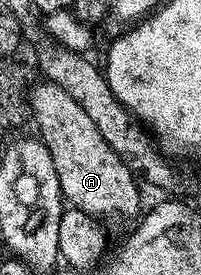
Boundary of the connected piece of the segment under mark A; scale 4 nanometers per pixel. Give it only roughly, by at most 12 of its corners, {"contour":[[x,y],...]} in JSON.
{"contour":[[39,81],[31,111],[64,200],[104,224],[140,214],[136,176],[85,109]]}

